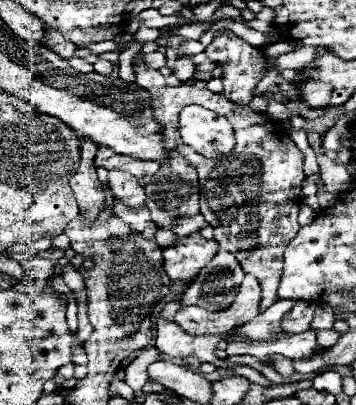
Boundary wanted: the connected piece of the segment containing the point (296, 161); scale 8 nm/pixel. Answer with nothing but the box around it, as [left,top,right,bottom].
[134,55,304,313]

